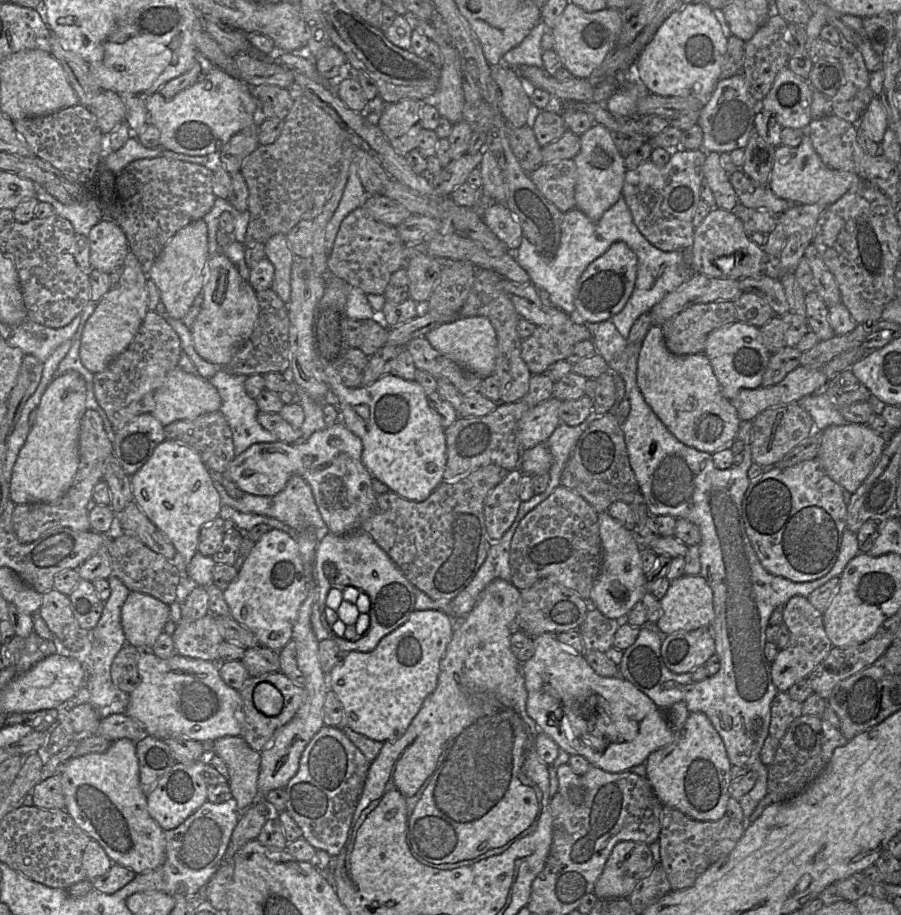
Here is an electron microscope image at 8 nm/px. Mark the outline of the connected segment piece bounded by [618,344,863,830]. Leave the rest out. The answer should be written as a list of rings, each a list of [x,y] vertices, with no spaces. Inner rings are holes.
[[[627,344],[625,349],[628,355],[627,365],[632,371],[632,388],[629,391],[629,397],[626,396],[630,401],[630,412],[621,428],[624,433],[630,466],[651,515],[654,517],[669,515],[675,518],[685,518],[699,528],[701,534],[698,544],[700,575],[713,591],[714,619],[710,625],[710,631],[715,640],[715,654],[719,659],[720,669],[714,676],[699,682],[695,682],[690,673],[676,674],[671,672],[664,664],[661,656],[662,641],[667,635],[662,634],[656,624],[647,621],[640,629],[636,641],[623,651],[622,660],[618,665],[619,675],[648,696],[662,710],[670,708],[674,703],[683,702],[689,713],[704,713],[722,739],[731,765],[745,767],[757,774],[753,788],[738,800],[743,810],[742,823],[745,830],[752,823],[749,817],[757,805],[768,796],[768,766],[762,762],[760,754],[769,735],[771,704],[779,692],[772,682],[771,663],[768,662],[764,653],[767,642],[765,631],[769,618],[777,607],[783,607],[792,597],[808,597],[815,589],[829,580],[840,577],[847,563],[858,553],[863,552],[859,550],[856,533],[845,529],[836,560],[829,572],[821,578],[803,583],[792,582],[767,572],[752,548],[742,518],[742,500],[750,484],[748,470],[753,464],[750,444],[745,444],[742,452],[743,460],[738,466],[718,469],[714,465],[712,454],[701,452],[677,440],[645,402],[637,385],[639,347]]]

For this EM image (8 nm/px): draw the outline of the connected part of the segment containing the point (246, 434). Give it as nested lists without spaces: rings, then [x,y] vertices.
[[[223,368],[209,380],[209,382],[217,389],[221,398],[220,412],[227,420],[232,431],[234,452],[239,456],[252,445],[258,443],[273,443],[279,441],[276,435],[264,429],[257,420],[259,412],[256,400],[250,398],[245,390],[245,382],[247,377],[244,375],[233,375],[225,371]]]

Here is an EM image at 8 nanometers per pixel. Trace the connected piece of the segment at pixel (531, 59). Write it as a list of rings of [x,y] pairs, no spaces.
[[[542,19],[531,29],[529,34],[517,46],[509,50],[502,58],[501,63],[511,67],[520,67],[524,65],[531,65],[537,67],[544,67],[543,63],[543,49],[541,46],[541,39],[546,31],[551,31],[547,28]]]

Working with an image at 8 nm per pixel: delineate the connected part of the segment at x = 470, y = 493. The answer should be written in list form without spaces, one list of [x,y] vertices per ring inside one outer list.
[[[497,465],[480,467],[460,478],[443,480],[422,502],[406,500],[392,491],[378,494],[373,512],[361,530],[372,537],[415,589],[433,600],[453,600],[469,585],[487,556],[492,541],[485,527],[484,501],[508,472]]]

